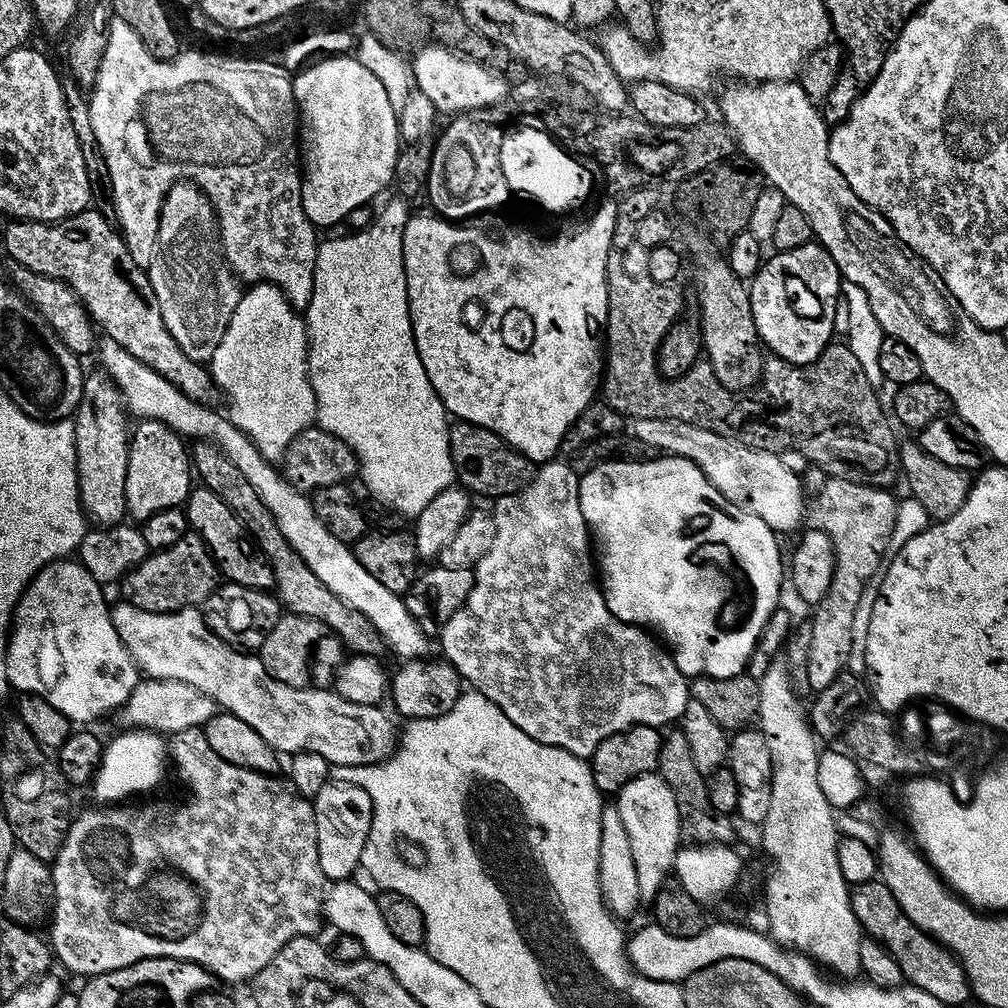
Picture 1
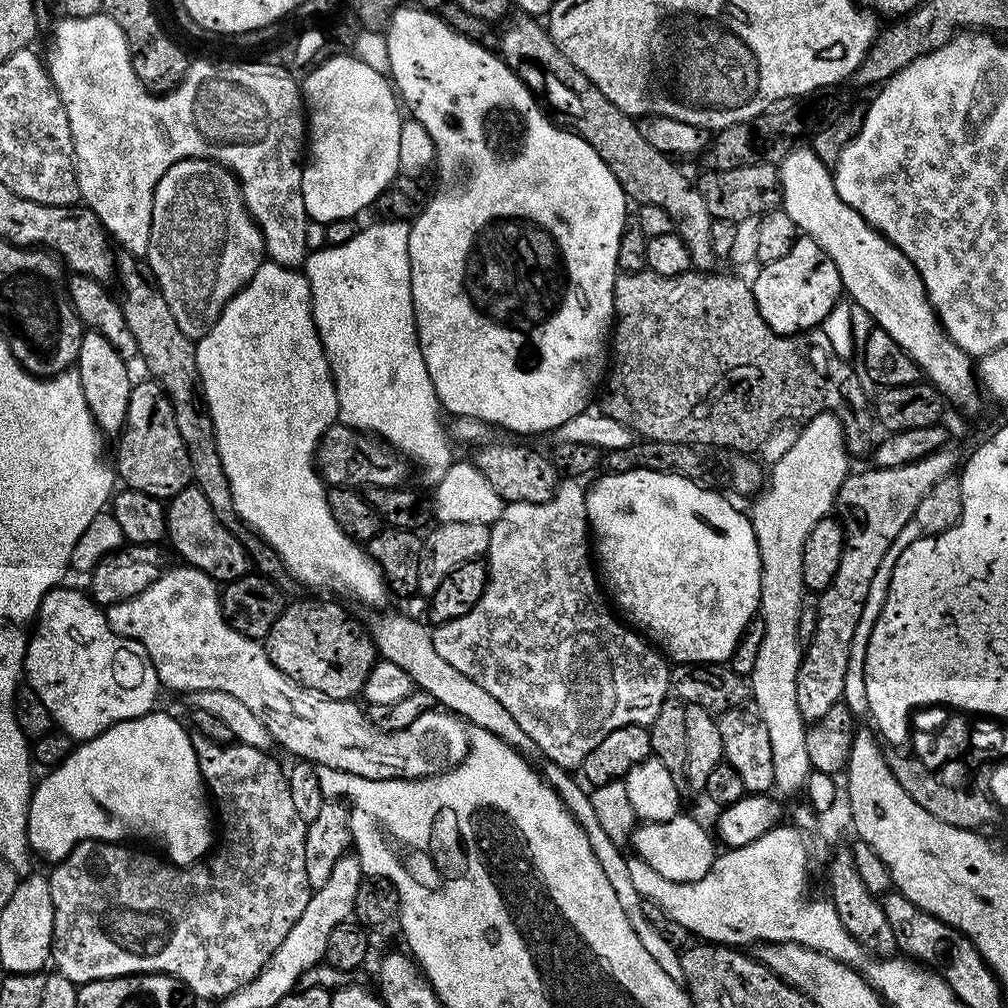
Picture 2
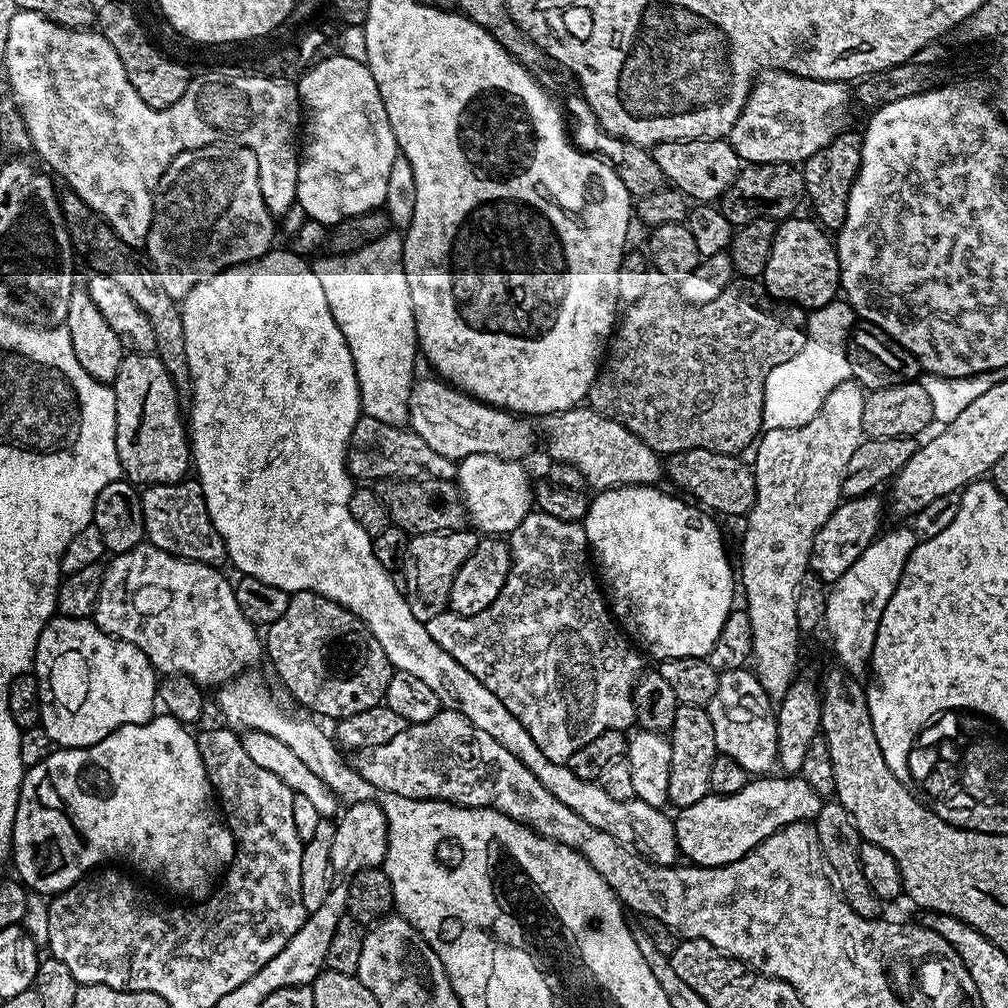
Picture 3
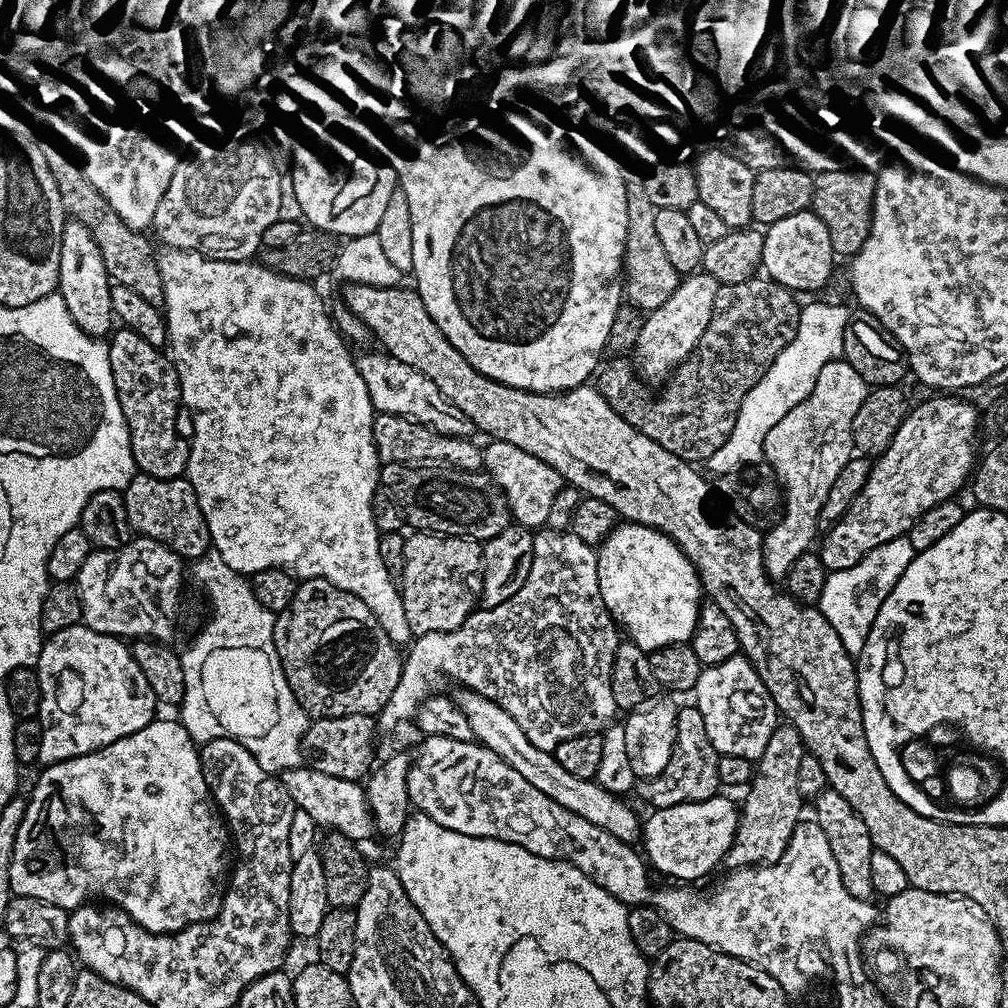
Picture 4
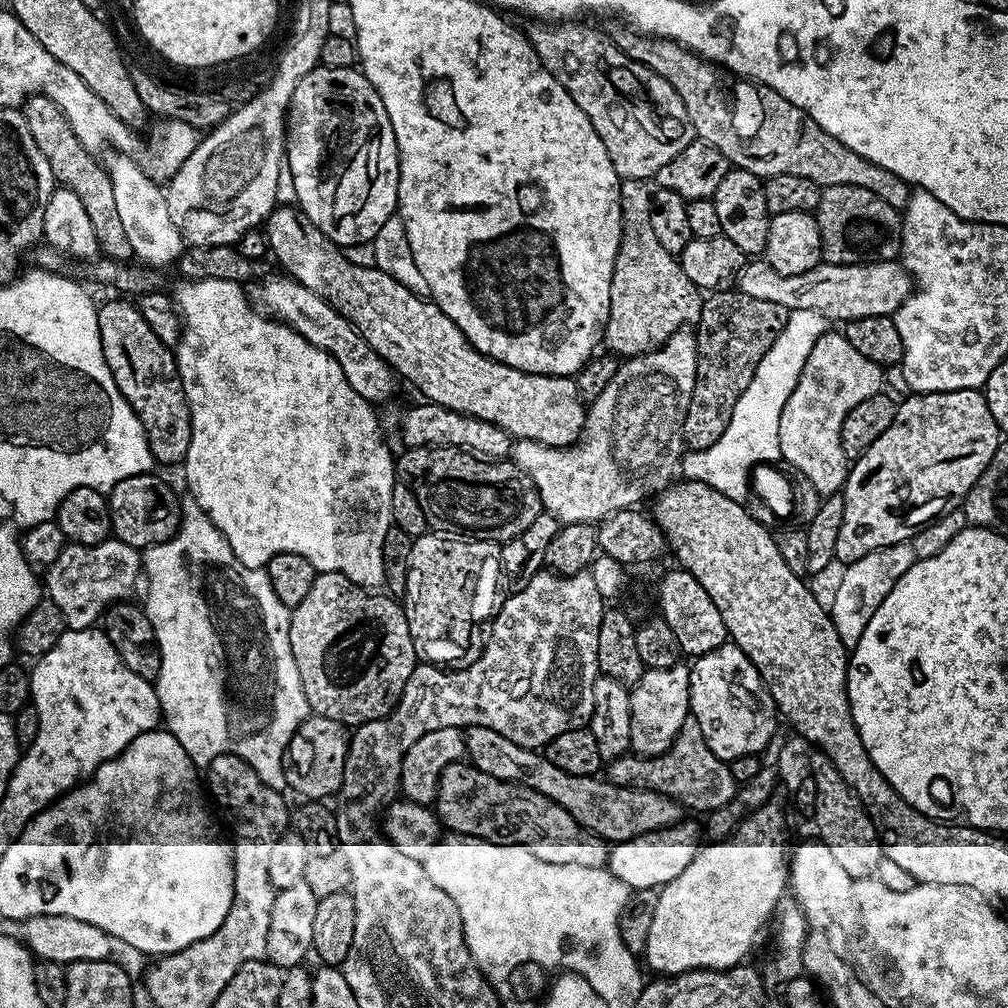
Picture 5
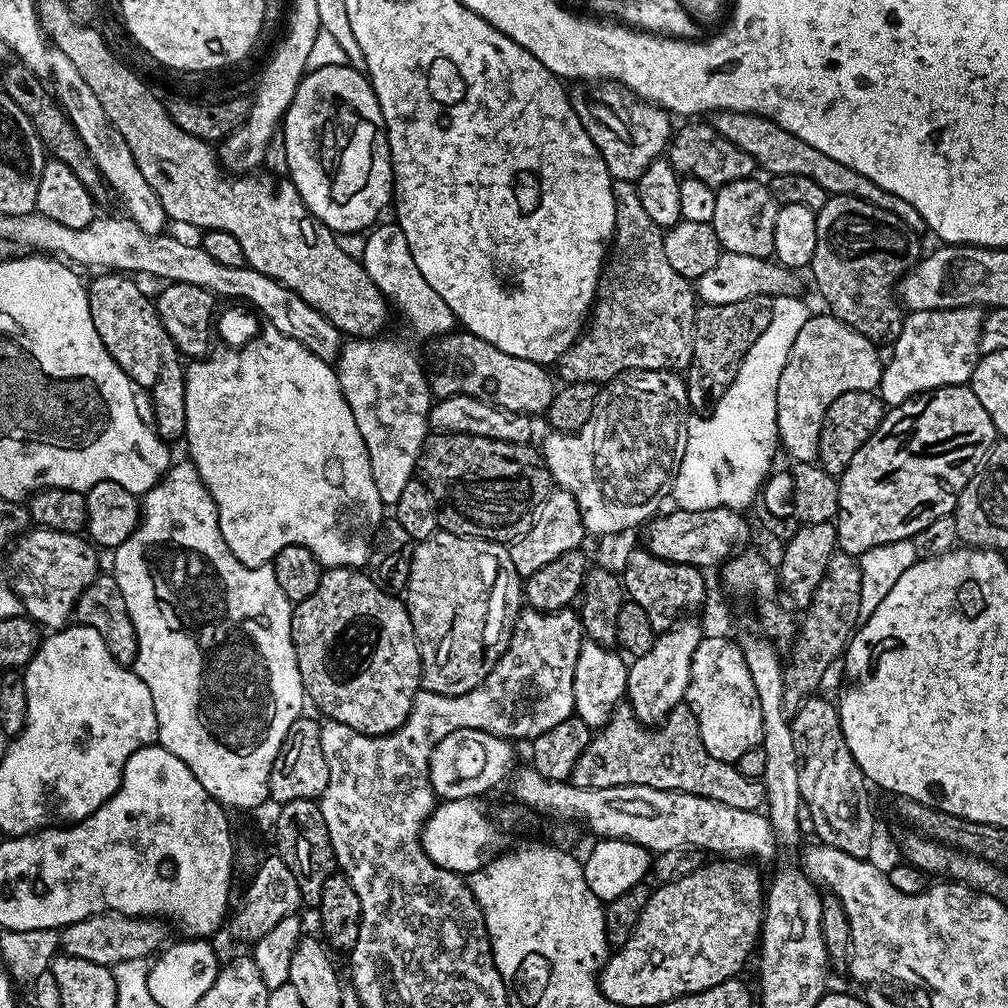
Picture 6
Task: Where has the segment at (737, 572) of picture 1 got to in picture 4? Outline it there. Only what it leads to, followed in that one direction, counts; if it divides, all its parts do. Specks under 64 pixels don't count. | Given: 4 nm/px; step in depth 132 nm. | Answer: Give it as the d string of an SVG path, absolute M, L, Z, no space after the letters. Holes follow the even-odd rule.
M617 523L615 530L598 545L598 590L606 610L626 633L627 639L646 653L671 644L688 644L700 618L702 589L700 576L690 558L663 532L644 524Z

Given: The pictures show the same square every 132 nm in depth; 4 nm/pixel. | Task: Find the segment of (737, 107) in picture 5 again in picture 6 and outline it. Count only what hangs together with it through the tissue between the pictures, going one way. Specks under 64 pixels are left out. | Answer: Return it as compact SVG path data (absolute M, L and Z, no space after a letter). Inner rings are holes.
M717 112L711 117L710 123L718 130L718 134L734 142L734 146L746 150L746 154L750 154L750 158L754 158L757 165L761 169L765 168L768 174L803 174L806 178L814 178L814 182L818 182L822 190L833 196L853 196L865 200L882 210L890 210L890 214L902 218L905 226L913 232L920 234L925 231L923 218L918 210L914 210L914 206L910 206L910 202L906 202L906 198L898 198L898 194L882 190L882 186L870 182L870 178L858 174L858 170L842 162L834 162L834 158L826 158L822 150L814 150L794 134L782 130L782 126L778 126L773 120L756 116L752 112Z

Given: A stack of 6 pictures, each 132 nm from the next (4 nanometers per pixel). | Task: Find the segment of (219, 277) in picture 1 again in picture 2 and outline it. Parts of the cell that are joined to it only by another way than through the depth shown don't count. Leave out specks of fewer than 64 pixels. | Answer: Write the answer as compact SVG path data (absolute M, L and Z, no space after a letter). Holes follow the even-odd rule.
M183 160L174 166L170 166L170 170L166 170L166 174L162 174L162 178L154 190L152 225L150 226L146 263L151 268L152 273L156 275L156 285L162 290L162 294L166 298L166 306L170 306L170 314L174 314L174 322L178 322L182 334L189 336L193 342L205 336L212 329L212 323L217 320L222 314L222 310L230 302L230 298L234 298L234 294L238 294L241 288L247 286L250 278L254 278L258 266L265 263L265 260L264 239L260 233L260 228L252 221L248 207L244 205L244 195L240 189L240 181L236 179L235 174L230 169L225 168L223 164L216 163L214 160Z

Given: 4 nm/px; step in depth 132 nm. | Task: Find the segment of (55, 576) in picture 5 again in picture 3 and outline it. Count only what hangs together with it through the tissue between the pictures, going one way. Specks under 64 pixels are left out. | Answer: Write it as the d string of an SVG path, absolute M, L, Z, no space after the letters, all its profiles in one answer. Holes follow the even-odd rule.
M147 542L111 559L98 590L94 622L114 639L138 646L157 673L188 676L201 686L224 686L262 660L261 633L259 636L257 625L242 614L233 581L228 581L219 567L180 560Z

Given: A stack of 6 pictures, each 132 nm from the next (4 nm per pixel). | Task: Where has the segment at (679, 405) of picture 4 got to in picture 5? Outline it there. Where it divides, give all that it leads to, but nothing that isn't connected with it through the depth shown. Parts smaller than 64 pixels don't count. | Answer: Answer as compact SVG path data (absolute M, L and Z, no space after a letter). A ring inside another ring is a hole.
M725 290L711 293L700 305L700 318L695 325L696 334L696 381L690 398L688 413L684 419L682 440L689 449L708 448L726 430L732 417L734 406L740 395L750 386L750 378L754 378L754 370L758 370L758 362L774 346L778 334L786 326L789 311L775 302L752 298L739 290Z

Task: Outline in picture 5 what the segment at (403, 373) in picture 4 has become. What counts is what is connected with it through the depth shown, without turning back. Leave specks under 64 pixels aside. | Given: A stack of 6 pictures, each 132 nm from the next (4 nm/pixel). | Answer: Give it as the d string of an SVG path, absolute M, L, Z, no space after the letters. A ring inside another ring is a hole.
M271 274L261 279L251 289L251 299L261 309L271 313L280 323L289 324L297 334L306 338L306 342L330 354L334 362L342 366L342 374L346 374L346 382L350 382L350 386L354 386L354 390L358 390L362 398L366 398L369 402L386 399L398 383L398 377L392 371L392 367L368 345L368 340L356 332L354 325L341 312L336 312L325 300L318 298L314 290L302 286L287 274L279 275Z

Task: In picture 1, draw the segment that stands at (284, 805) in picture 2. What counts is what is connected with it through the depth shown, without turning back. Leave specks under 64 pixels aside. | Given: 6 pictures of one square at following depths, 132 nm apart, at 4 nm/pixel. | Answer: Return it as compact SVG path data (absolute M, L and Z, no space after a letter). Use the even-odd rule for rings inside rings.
M187 728L181 732L171 733L170 736L170 764L176 767L176 776L182 783L188 787L188 797L177 806L172 800L148 800L145 804L136 804L140 802L124 802L119 806L96 806L100 808L88 808L80 817L73 819L68 825L68 830L65 834L64 844L57 852L57 858L50 864L52 874L52 895L50 897L50 920L52 916L52 940L50 939L50 947L54 953L55 959L60 960L72 972L77 972L80 978L97 976L103 972L110 970L118 970L122 966L130 966L139 960L146 958L158 958L165 956L166 958L174 958L175 960L193 960L195 964L200 964L212 973L217 981L220 980L244 980L251 981L252 977L257 976L262 969L269 964L274 958L274 954L278 954L278 950L282 950L282 946L286 946L286 942L290 942L295 936L316 936L319 933L320 920L322 924L322 913L324 910L324 902L326 899L326 881L322 874L322 866L318 860L318 826L314 818L314 810L312 809L312 800L297 794L291 787L286 786L272 774L263 772L255 772L254 770L246 770L242 766L234 766L230 762L226 762L222 758L218 758L218 754L214 754L214 750L210 750L210 742L206 742L206 734L203 728Z

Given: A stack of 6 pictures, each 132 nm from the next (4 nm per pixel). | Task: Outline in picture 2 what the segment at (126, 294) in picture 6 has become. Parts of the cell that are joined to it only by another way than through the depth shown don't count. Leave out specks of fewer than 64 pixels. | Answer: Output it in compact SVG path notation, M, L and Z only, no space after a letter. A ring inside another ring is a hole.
M144 378L141 384L140 381L133 383L126 422L118 439L120 445L116 448L114 468L127 487L151 496L171 498L193 483L190 458L182 434L178 434L178 422L174 422L172 403L155 380Z

